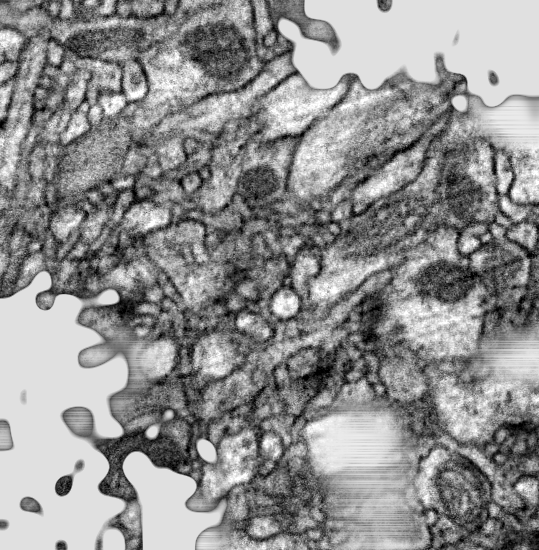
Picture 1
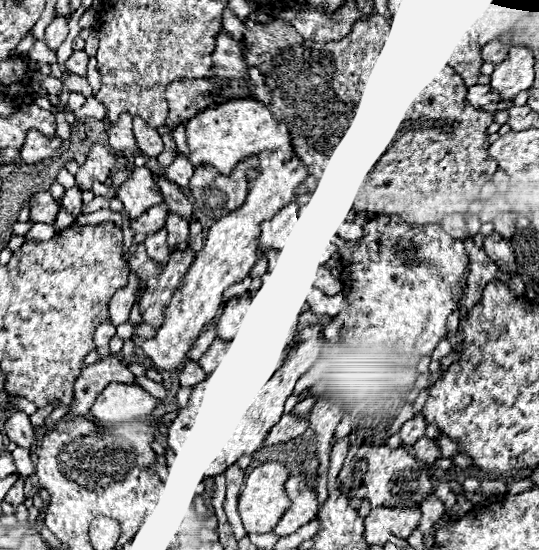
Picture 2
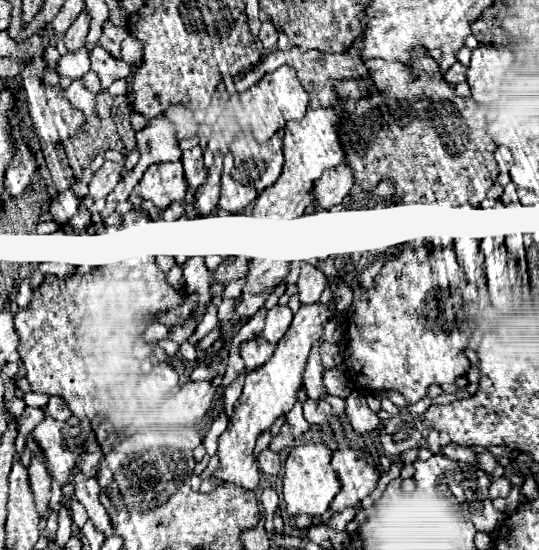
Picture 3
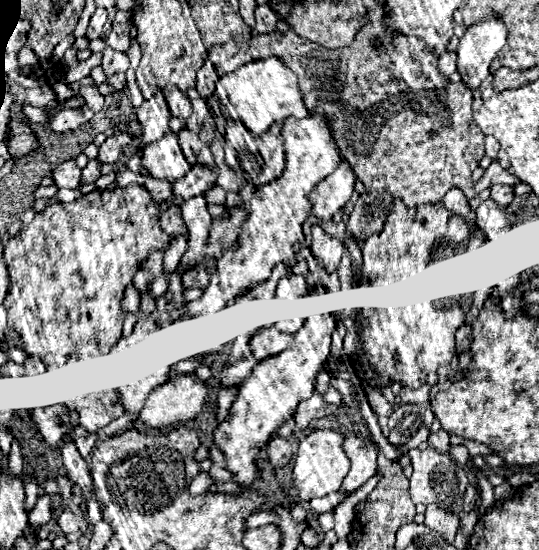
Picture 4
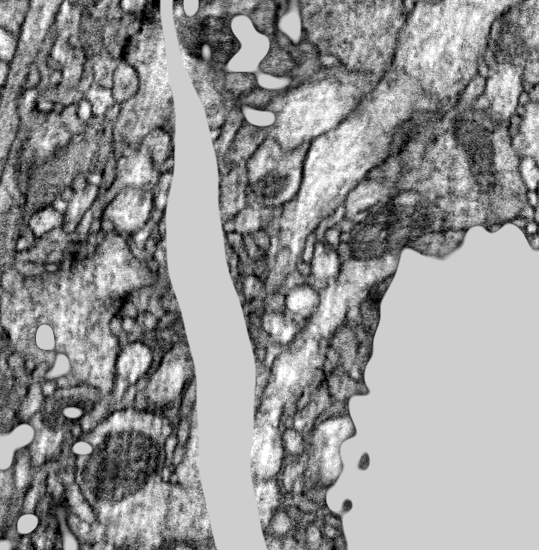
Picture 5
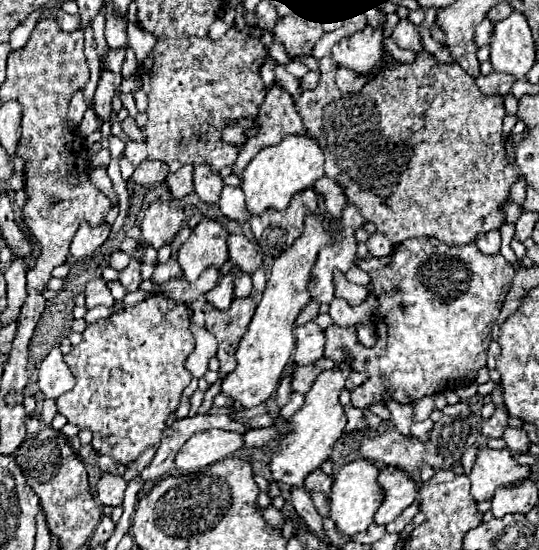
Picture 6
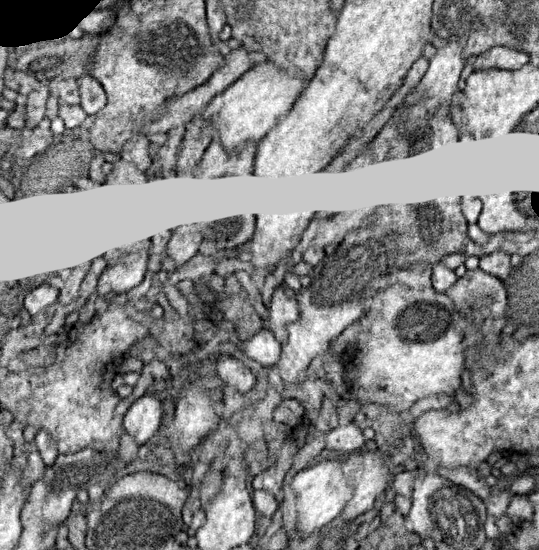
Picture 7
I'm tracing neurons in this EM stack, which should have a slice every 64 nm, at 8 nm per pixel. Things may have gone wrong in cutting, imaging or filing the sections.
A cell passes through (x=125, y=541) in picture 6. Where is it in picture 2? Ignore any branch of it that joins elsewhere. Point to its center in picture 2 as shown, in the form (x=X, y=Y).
(x=15, y=496)

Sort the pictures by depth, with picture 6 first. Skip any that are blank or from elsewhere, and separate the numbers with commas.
6, 2, 4, 3, 5, 7, 1

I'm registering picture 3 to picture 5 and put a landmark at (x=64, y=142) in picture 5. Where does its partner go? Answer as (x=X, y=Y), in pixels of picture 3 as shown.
(x=78, y=120)

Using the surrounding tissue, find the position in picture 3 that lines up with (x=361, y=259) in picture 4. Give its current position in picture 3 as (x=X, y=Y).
(x=347, y=289)

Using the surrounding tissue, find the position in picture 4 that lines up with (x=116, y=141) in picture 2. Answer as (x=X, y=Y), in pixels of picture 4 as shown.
(x=146, y=109)

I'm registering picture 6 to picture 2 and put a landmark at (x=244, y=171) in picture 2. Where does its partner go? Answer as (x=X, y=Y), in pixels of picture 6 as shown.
(x=301, y=201)

